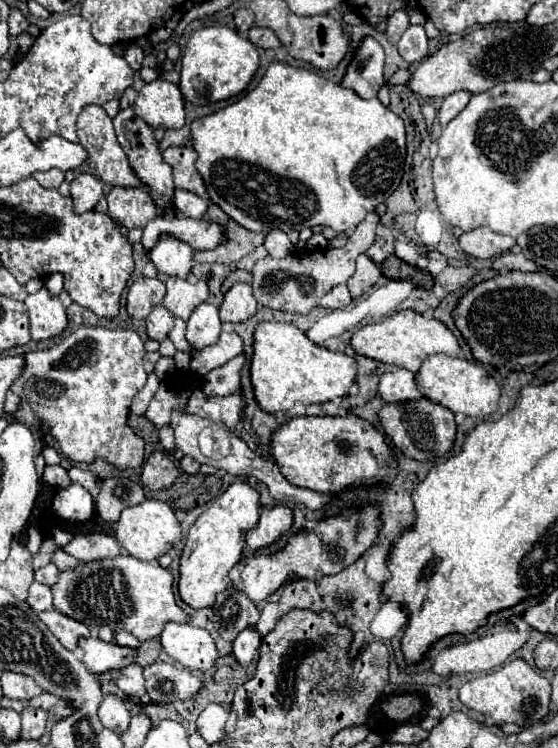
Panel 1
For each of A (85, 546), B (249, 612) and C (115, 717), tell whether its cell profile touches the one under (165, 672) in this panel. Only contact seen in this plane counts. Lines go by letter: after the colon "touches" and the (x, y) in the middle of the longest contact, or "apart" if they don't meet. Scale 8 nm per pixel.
A: apart
B: apart
C: apart

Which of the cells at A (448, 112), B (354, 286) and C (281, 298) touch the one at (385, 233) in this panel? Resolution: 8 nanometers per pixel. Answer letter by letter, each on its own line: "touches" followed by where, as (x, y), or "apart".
A: apart
B: touches (372, 259)
C: touches (375, 238)

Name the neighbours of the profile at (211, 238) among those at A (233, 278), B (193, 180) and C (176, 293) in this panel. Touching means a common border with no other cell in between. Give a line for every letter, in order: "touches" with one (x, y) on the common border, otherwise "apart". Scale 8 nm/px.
A: apart
B: apart
C: apart

